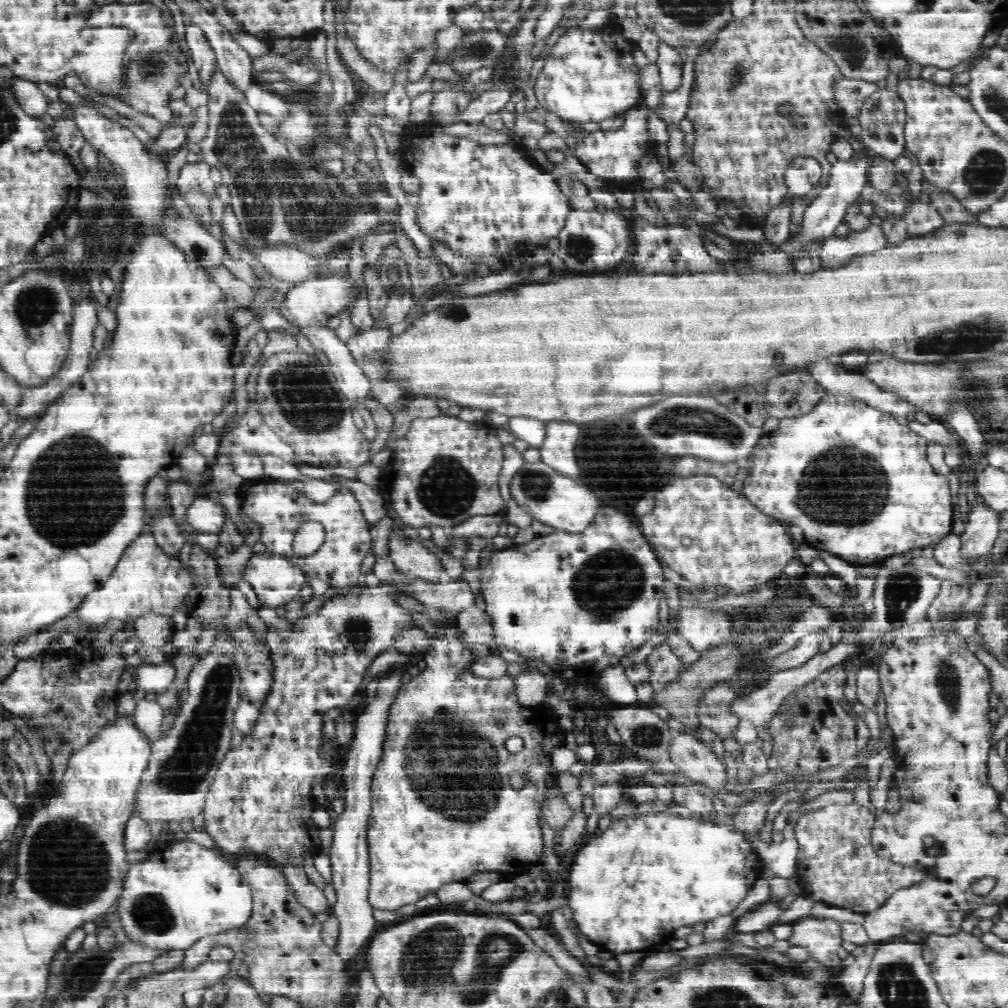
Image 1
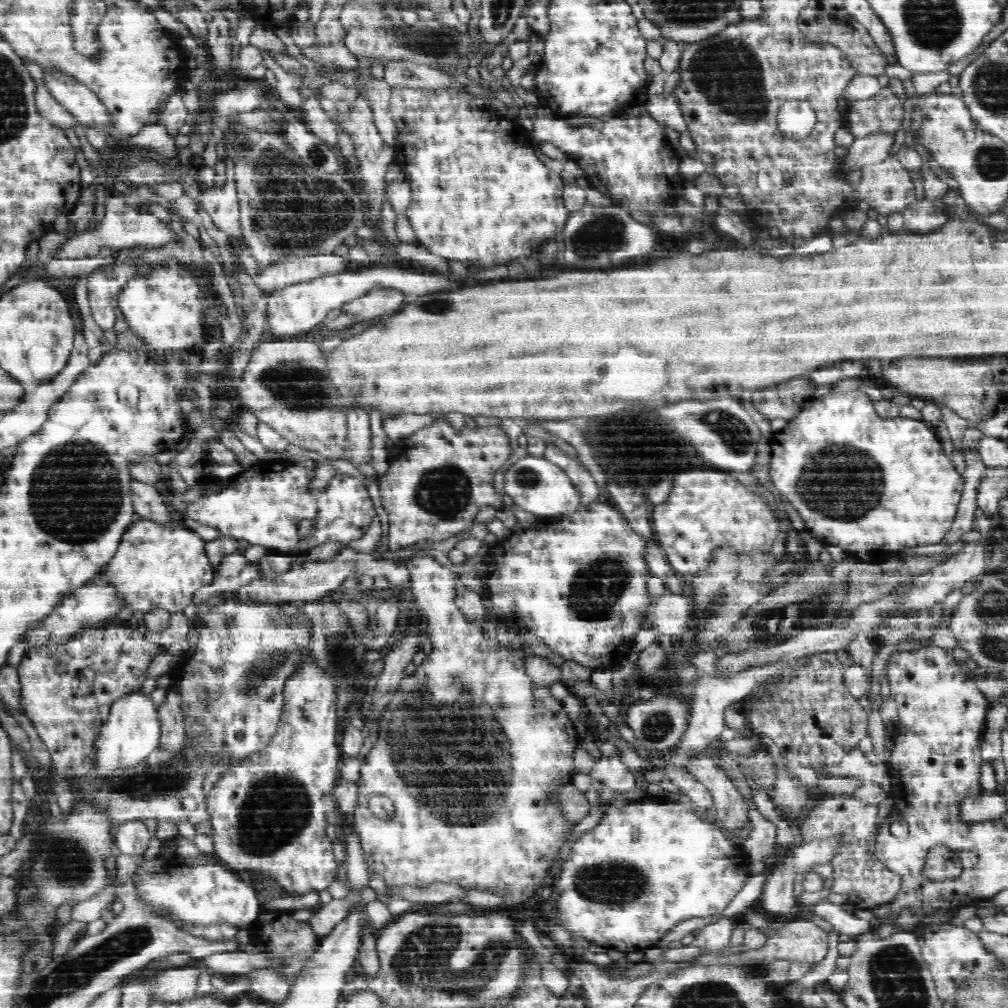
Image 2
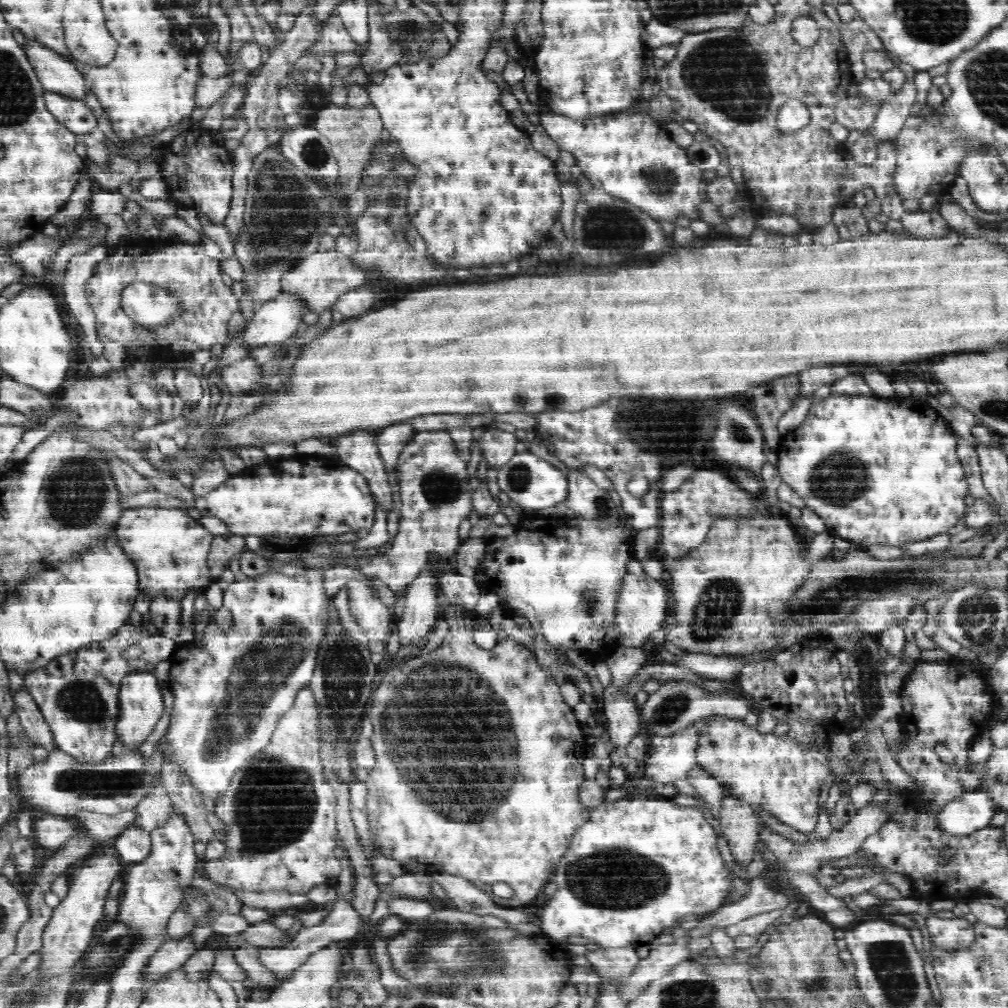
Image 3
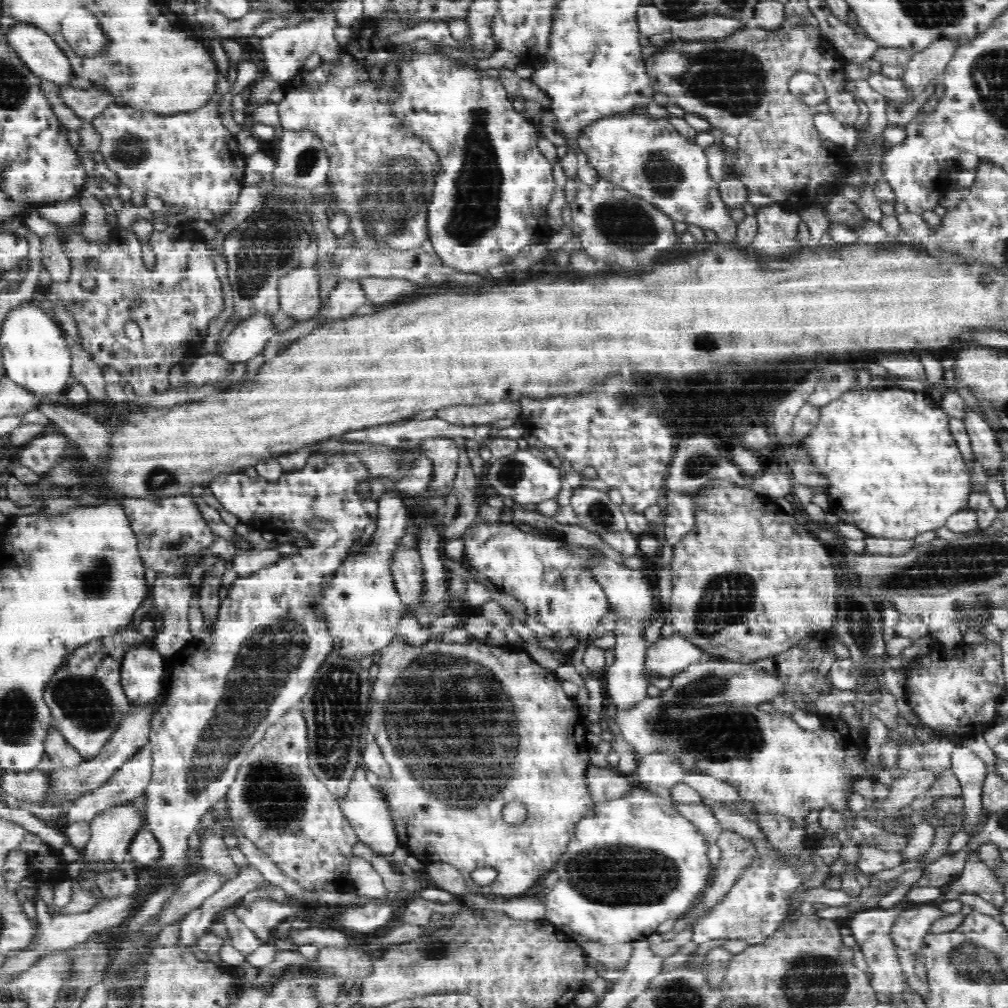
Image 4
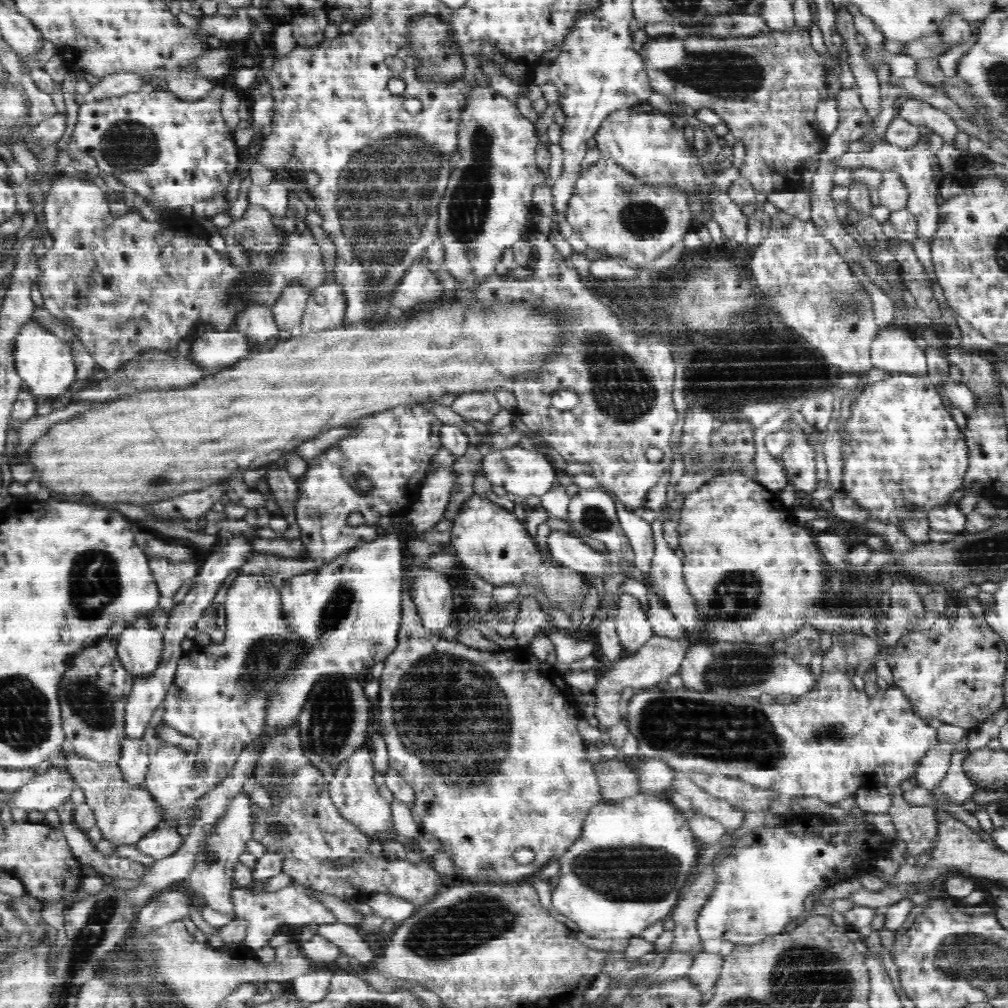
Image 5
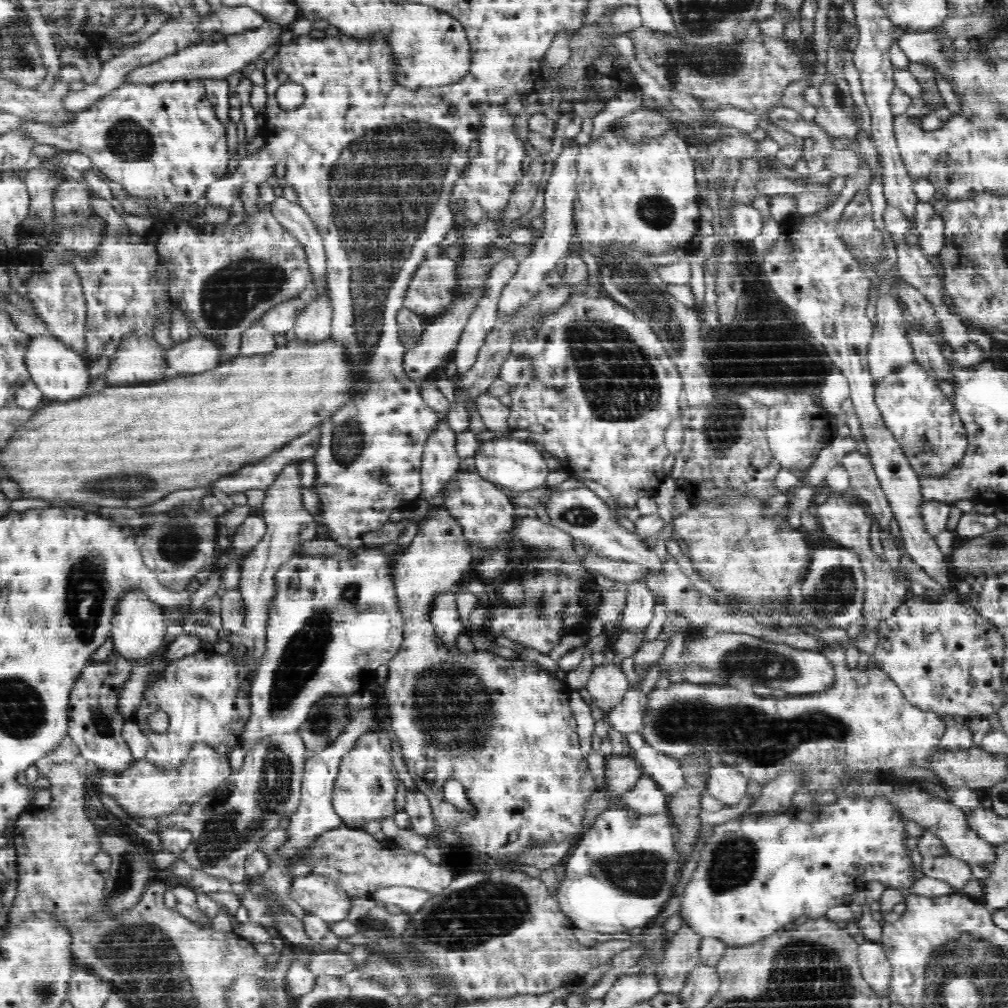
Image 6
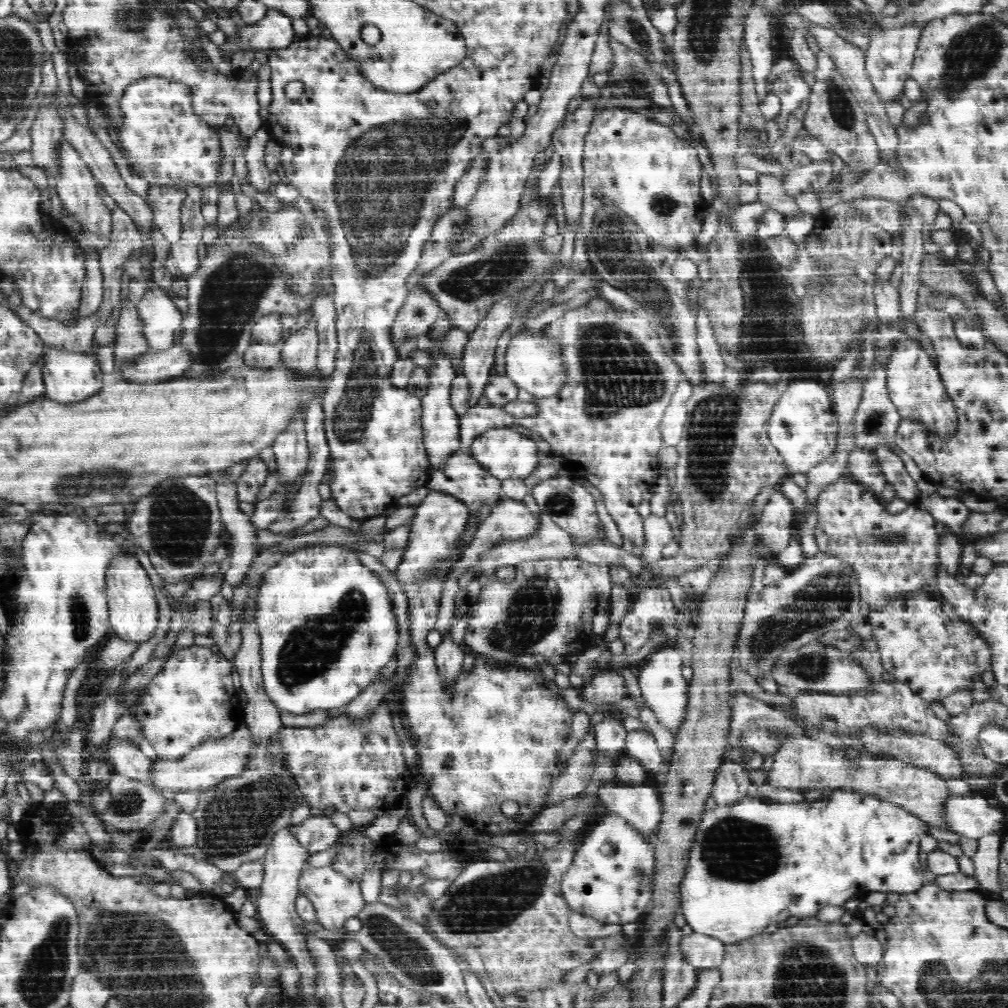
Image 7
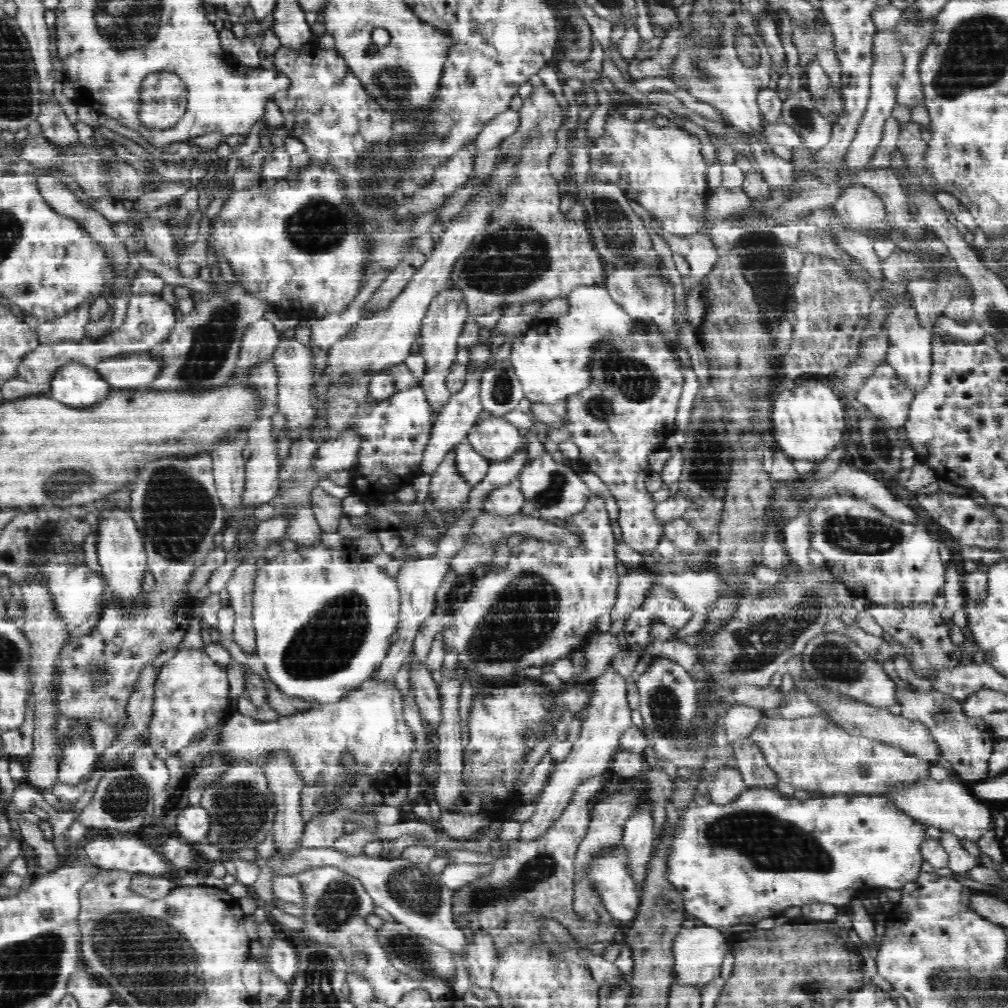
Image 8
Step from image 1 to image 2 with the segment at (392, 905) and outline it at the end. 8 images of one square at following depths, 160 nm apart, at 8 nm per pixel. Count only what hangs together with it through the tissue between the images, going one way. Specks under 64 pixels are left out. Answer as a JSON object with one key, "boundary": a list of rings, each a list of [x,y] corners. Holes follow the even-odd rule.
{"boundary":[[[416,552],[413,556],[405,559],[403,564],[410,573],[411,583],[408,588],[411,593],[410,598],[417,605],[418,613],[424,624],[424,633],[430,634],[434,650],[430,652],[430,656],[422,659],[422,664],[414,674],[404,677],[396,692],[392,694],[390,704],[383,710],[378,738],[370,749],[369,755],[362,762],[361,778],[356,782],[359,798],[357,807],[353,810],[350,818],[352,829],[358,838],[359,846],[362,847],[363,854],[366,855],[369,873],[382,876],[382,880],[389,890],[398,888],[398,886],[422,888],[432,882],[456,882],[464,888],[498,892],[512,890],[512,892],[508,892],[508,904],[526,902],[530,896],[534,896],[536,888],[540,889],[542,886],[542,880],[546,878],[550,866],[554,864],[554,858],[560,852],[560,846],[564,844],[564,840],[568,838],[568,834],[572,830],[572,826],[566,824],[568,817],[561,814],[558,801],[554,798],[558,796],[558,792],[562,788],[566,787],[566,784],[570,784],[574,772],[578,772],[578,738],[583,732],[574,730],[574,724],[568,720],[568,714],[563,708],[564,704],[558,701],[558,696],[554,696],[554,688],[550,686],[538,688],[526,676],[524,660],[531,658],[530,651],[526,651],[522,647],[512,648],[511,644],[499,644],[497,639],[485,637],[483,628],[476,627],[466,620],[465,614],[460,612],[455,601],[459,575],[437,562],[430,554]],[[376,794],[387,796],[392,800],[395,808],[394,818],[383,820],[375,817],[368,809],[368,800]]]}

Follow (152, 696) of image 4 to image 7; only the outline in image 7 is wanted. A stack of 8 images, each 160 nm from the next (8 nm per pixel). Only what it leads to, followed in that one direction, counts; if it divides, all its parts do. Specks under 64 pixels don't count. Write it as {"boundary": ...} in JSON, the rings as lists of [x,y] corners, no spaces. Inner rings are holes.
{"boundary":[[[126,554],[124,558],[113,562],[113,557],[106,566],[106,592],[109,606],[109,627],[116,637],[128,643],[143,643],[156,632],[158,628],[158,603],[156,592],[150,583],[148,573],[136,558]]]}

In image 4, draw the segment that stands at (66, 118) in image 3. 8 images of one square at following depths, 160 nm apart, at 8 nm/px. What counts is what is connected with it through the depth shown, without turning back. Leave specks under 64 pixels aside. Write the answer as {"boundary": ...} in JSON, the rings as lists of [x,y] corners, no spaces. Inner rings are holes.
{"boundary":[[[106,85],[99,87],[99,89],[65,86],[61,90],[60,96],[78,118],[88,123],[96,113],[101,113],[115,99],[114,93]]]}

